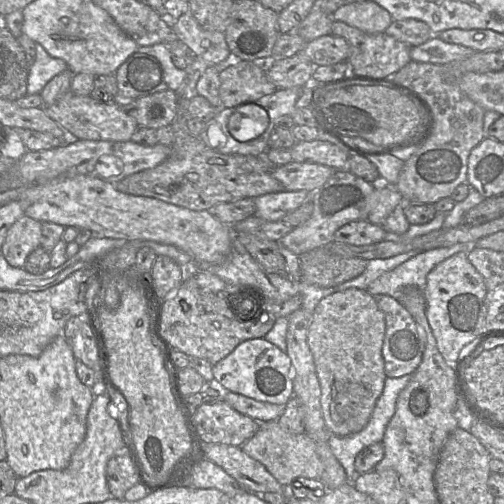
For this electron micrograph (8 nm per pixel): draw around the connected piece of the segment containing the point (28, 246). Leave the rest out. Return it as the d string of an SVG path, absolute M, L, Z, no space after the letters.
M23 216L8 229L1 254L10 266L24 268L29 254L41 244L41 226L40 221Z

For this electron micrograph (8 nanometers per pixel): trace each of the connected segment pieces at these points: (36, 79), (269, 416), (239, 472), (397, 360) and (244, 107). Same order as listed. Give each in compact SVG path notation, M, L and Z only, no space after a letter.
M35 43L36 57L29 68L27 94L39 94L56 75L69 69L63 59L52 57L39 43Z
M215 379L211 380L210 387L221 394L220 401L227 402L239 413L246 415L258 423L275 421L282 415L284 406L269 402L258 401L241 394L237 394L225 389Z
M204 443L206 459L211 460L233 477L247 491L256 494L283 493L281 485L257 460L248 456L241 447Z
M389 295L374 297L385 317L382 356L386 377L399 378L407 374L413 374L420 365L425 350L426 336L424 330L395 298Z
M254 102L239 105L228 120L228 130L236 140L246 142L257 138L268 125L267 111Z

